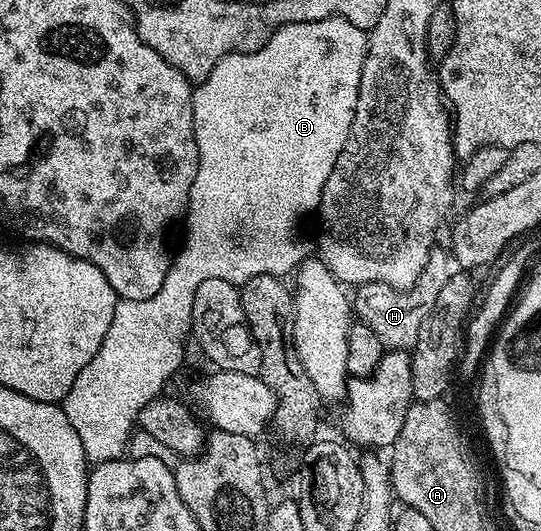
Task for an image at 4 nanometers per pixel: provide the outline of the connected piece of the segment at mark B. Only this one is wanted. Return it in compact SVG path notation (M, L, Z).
M331 16L325 20L314 22L298 22L297 24L284 24L276 29L257 52L231 52L226 54L210 70L210 74L204 80L195 85L192 93L192 113L194 114L194 138L198 142L198 174L194 174L194 186L190 186L190 198L188 199L188 214L184 232L184 249L171 257L166 282L162 282L162 290L154 294L149 300L122 300L117 299L114 306L114 319L110 322L110 330L106 330L106 338L102 338L102 346L98 346L98 354L86 362L86 370L74 378L74 386L70 386L70 394L62 401L62 407L66 418L70 418L70 426L78 430L78 438L82 438L82 450L88 455L92 464L101 464L111 460L121 459L124 452L129 448L130 458L144 458L150 456L165 462L168 467L174 468L179 464L180 458L176 452L151 437L145 431L135 429L140 419L141 410L149 402L161 395L164 383L175 374L184 360L184 339L189 339L192 330L192 307L194 306L194 293L198 286L206 282L206 278L226 278L233 284L240 286L252 276L278 276L281 278L295 273L301 262L306 258L304 244L300 241L300 223L308 215L315 213L320 206L320 195L326 186L326 178L330 178L330 170L334 170L334 162L342 154L342 150L348 144L348 137L352 134L352 123L358 106L358 90L362 76L362 62L368 53L368 36L365 29L354 26L354 22L346 22L340 16Z

